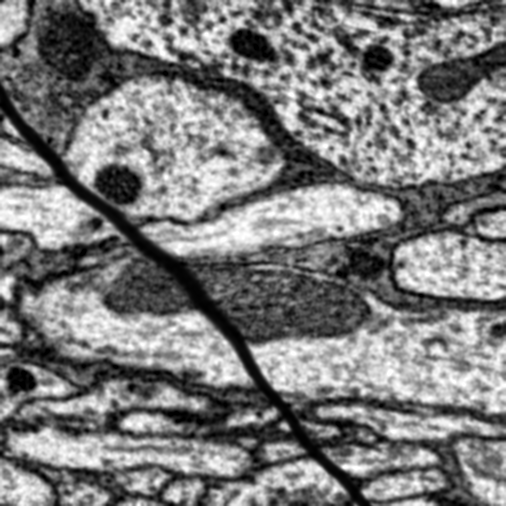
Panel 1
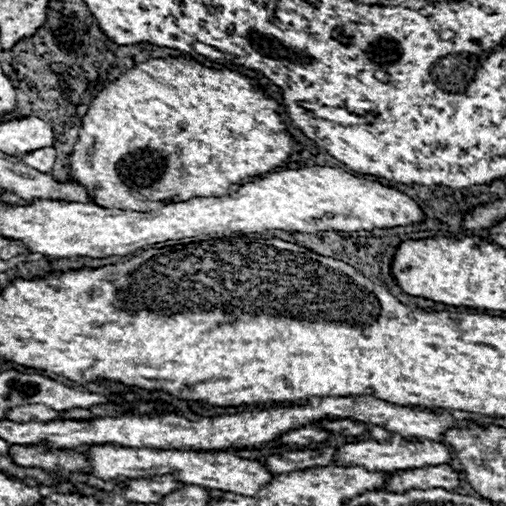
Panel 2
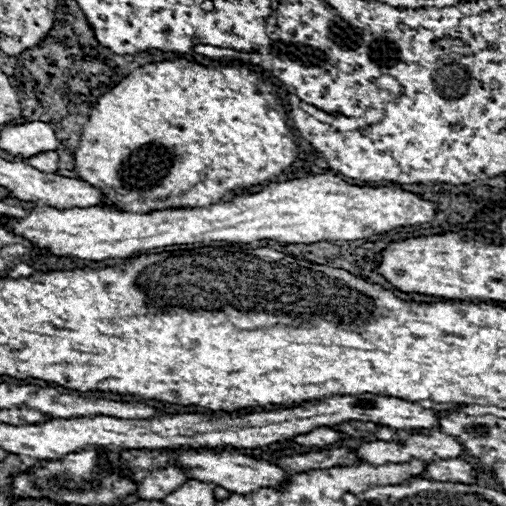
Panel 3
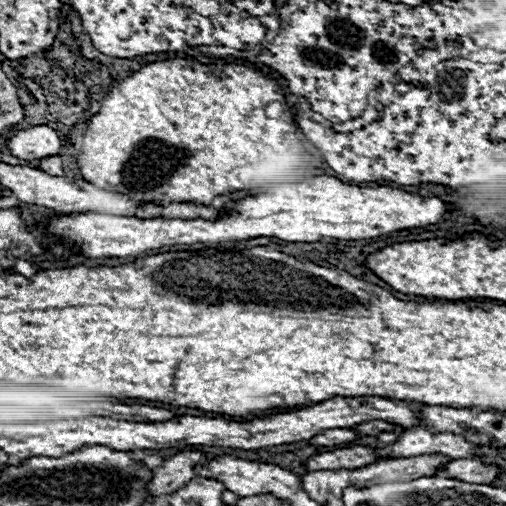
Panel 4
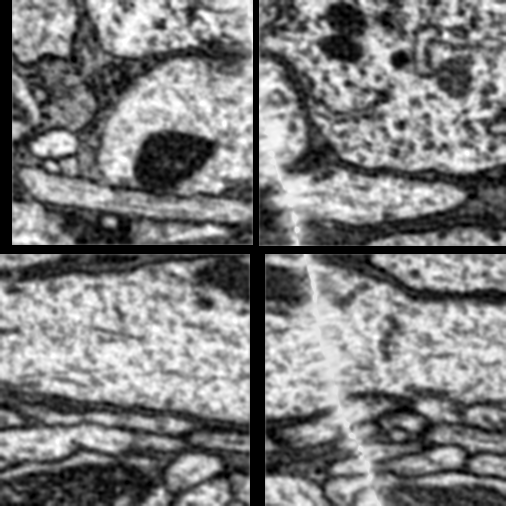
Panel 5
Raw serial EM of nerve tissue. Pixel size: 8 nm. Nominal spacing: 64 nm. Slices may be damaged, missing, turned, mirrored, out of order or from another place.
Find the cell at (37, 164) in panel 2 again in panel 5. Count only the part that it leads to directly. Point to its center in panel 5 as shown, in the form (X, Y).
(69, 166)

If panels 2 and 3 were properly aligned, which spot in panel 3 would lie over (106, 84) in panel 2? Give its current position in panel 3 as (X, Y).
(106, 87)

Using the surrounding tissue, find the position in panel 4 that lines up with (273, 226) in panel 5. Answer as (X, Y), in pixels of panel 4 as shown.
(266, 229)

